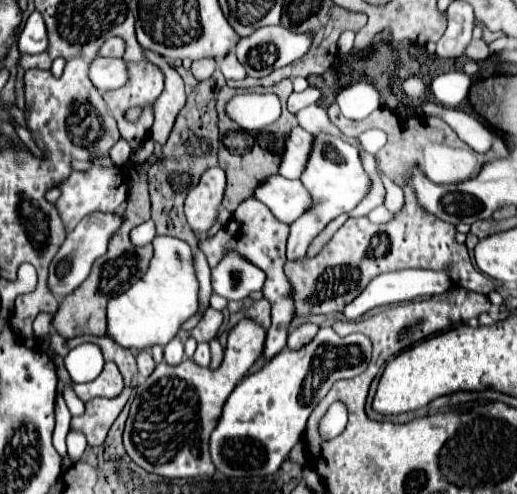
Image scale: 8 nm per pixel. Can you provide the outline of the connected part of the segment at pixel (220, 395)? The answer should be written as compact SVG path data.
M243 318L231 328L225 358L217 370L201 368L193 360L183 360L177 366L169 366L165 362L157 364L153 374L137 388L125 422L123 446L129 458L143 470L163 478L211 476L215 472L207 454L211 430L215 428L215 422L219 422L225 398L261 356L263 344L263 326L251 318Z

